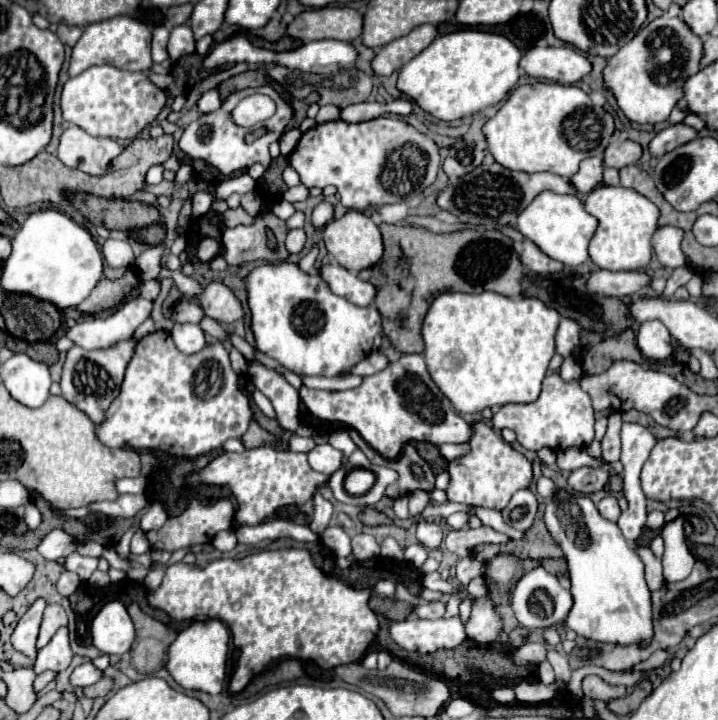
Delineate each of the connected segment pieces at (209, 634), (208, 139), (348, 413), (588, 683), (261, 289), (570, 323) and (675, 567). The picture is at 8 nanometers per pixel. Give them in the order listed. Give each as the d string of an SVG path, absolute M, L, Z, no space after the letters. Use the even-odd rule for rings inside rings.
M196 620L184 628L176 640L170 644L166 670L184 690L200 690L208 694L218 694L226 676L226 654L230 644L230 632L220 620Z
M272 86L246 88L246 90L240 90L240 92L230 94L230 96L226 98L226 102L220 106L220 110L214 110L214 112L210 112L210 114L202 114L198 120L194 120L192 124L188 124L188 128L184 130L184 134L182 134L182 138L180 138L178 144L180 144L180 150L192 160L204 160L206 164L218 168L218 170L220 170L222 174L226 174L226 176L232 174L232 172L236 172L236 170L248 168L248 166L252 166L252 164L256 164L256 162L262 164L264 168L268 168L270 162L272 162L272 158L270 158L270 154L268 154L268 146L270 146L270 142L274 142L274 140L278 140L278 138L282 136L284 126L288 124L290 116L292 116L290 106L278 96L278 92L276 92ZM254 92L264 92L266 96L270 96L270 98L276 102L276 114L264 122L264 128L268 128L268 132L266 132L262 138L258 138L256 142L246 144L244 136L246 136L250 130L248 130L248 128L238 128L236 124L232 124L232 120L230 120L230 110L236 106L236 102L238 102L240 98L244 98L244 96L248 96L248 94L254 94Z
M402 354L400 360L390 362L384 370L372 376L366 376L362 384L352 390L312 390L302 386L298 394L312 416L326 422L340 422L340 424L346 424L348 428L354 428L368 442L368 446L372 446L380 456L388 460L394 460L402 452L404 444L408 442L444 444L444 442L468 442L470 438L470 424L456 414L450 400L434 384L434 380L426 370L422 354Z
M586 676L582 682L584 696L608 702L612 698L622 698L626 694L626 686L608 686L602 678L598 676Z
M294 262L256 266L242 282L252 314L250 328L256 350L296 374L340 376L368 356L374 336L382 332L380 314L374 306L356 306L334 296L322 278L302 272Z
M562 318L556 332L556 352L562 354L564 358L570 356L572 350L578 346L578 340L580 340L578 332L580 332L580 326L574 320Z
M676 518L674 522L668 522L662 528L662 536L664 536L664 556L662 556L662 564L664 564L664 578L666 582L680 582L684 580L692 566L694 566L694 556L690 554L686 540L684 540L684 520Z

